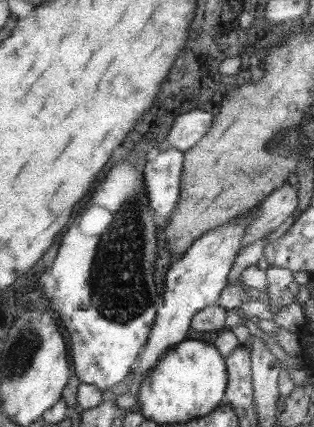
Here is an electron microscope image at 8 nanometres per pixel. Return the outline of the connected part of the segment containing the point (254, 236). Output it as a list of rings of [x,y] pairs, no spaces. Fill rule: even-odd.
[[[285,182],[278,190],[272,191],[262,202],[259,216],[251,220],[247,226],[242,246],[247,246],[259,239],[268,237],[292,213],[298,209],[298,189],[293,188],[289,182]]]

